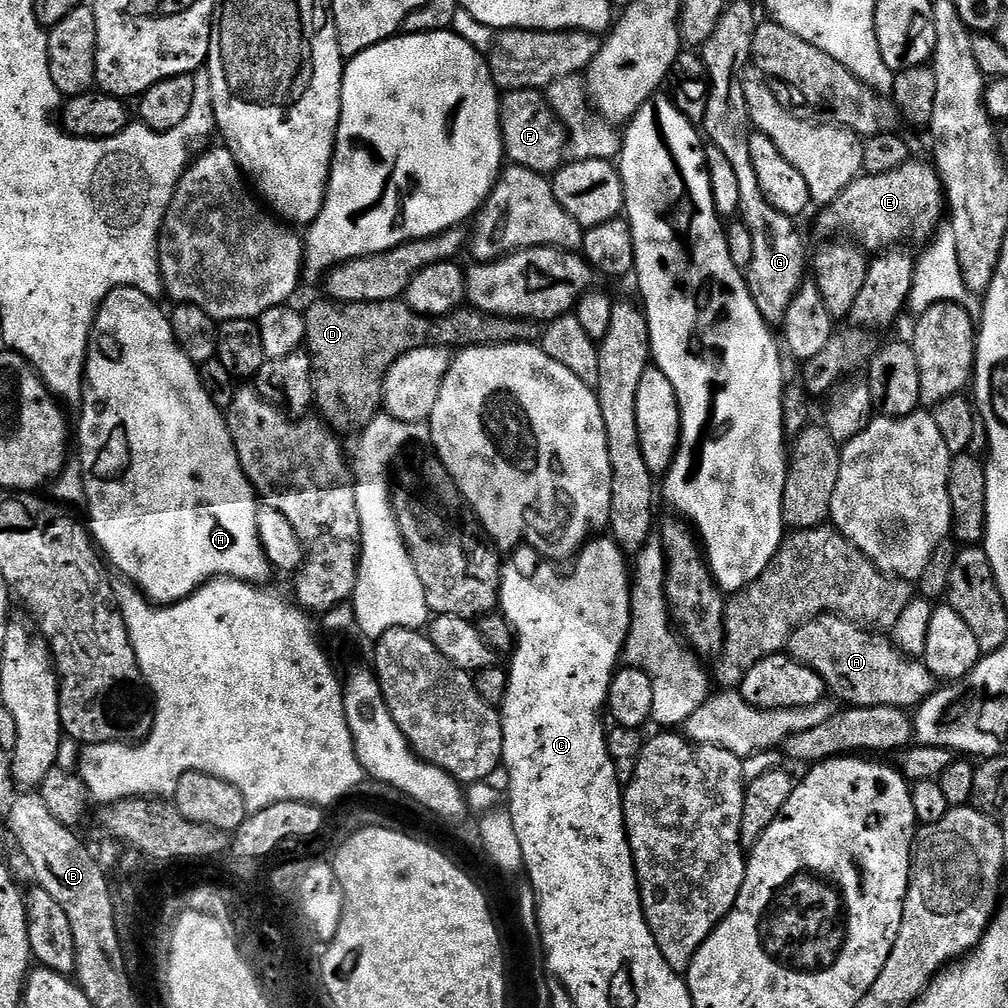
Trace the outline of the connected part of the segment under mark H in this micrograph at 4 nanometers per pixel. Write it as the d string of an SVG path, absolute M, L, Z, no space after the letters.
M115 288L107 298L100 304L96 310L96 320L92 324L92 336L88 340L88 361L84 363L84 395L78 405L78 411L80 411L80 461L78 461L78 467L84 477L84 500L86 505L88 504L88 516L92 519L90 523L90 535L98 545L99 551L103 553L105 557L108 556L112 559L112 564L116 568L120 568L120 572L127 578L135 587L139 588L145 596L148 597L151 603L157 606L163 606L165 604L176 604L180 600L184 600L188 596L192 595L201 588L203 584L208 583L209 580L217 578L231 578L233 580L245 580L248 584L255 584L257 586L267 585L268 570L270 571L270 563L268 557L265 555L265 550L260 540L259 530L259 518L261 505L258 503L258 497L255 490L252 489L252 483L246 478L246 474L242 470L242 466L238 462L238 454L236 453L236 447L232 441L232 435L228 429L228 422L223 411L220 412L216 409L216 404L212 401L210 393L204 389L204 384L200 381L201 369L190 358L186 358L186 354L182 349L176 345L176 339L174 338L174 330L172 329L172 322L167 311L163 312L160 309L161 305L157 301L151 300L146 294L142 294L137 288Z

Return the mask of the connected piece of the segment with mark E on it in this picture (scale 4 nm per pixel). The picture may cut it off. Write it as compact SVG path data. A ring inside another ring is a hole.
M916 158L909 159L908 163L898 166L898 170L890 170L886 174L869 176L861 174L845 186L840 194L828 205L819 209L820 217L816 220L816 228L824 238L836 238L841 232L841 237L855 242L863 248L865 253L879 254L891 249L895 240L924 240L935 233L941 221L946 216L946 197L944 195L944 183L940 180L940 174L931 163L923 164Z

